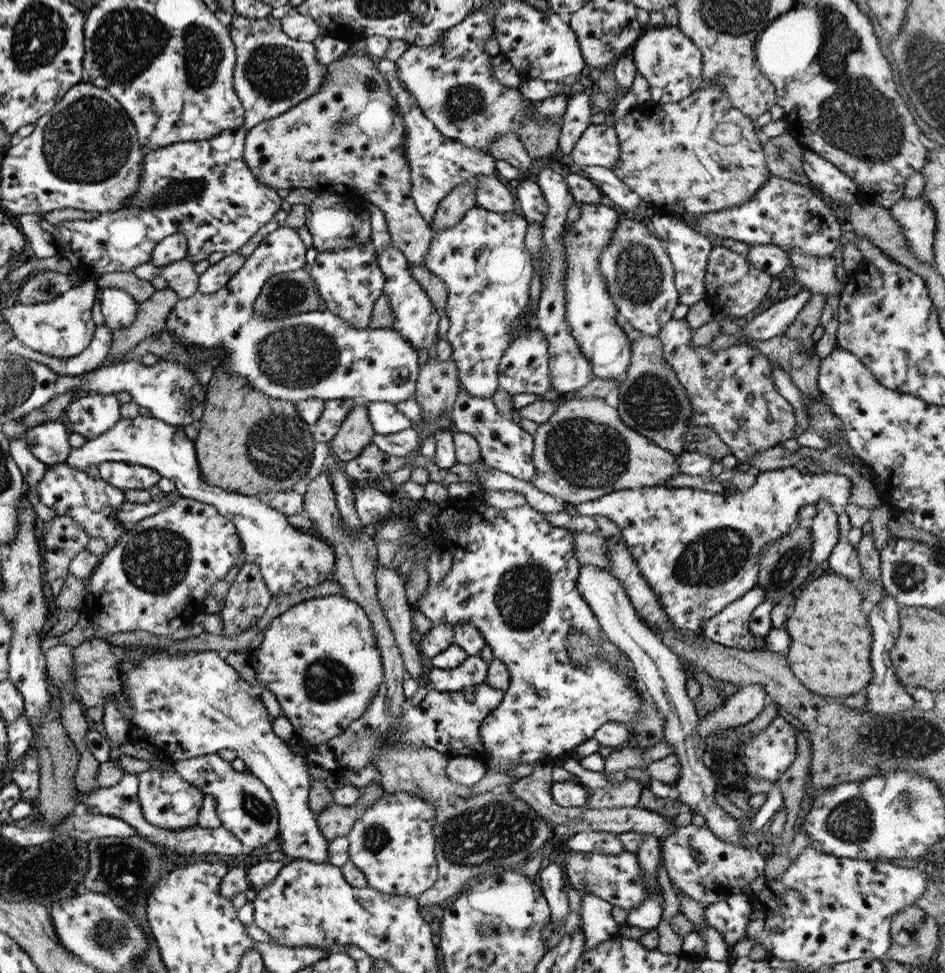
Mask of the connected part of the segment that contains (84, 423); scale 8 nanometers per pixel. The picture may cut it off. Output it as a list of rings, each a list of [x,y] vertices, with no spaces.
[[[88,394],[71,401],[64,414],[71,424],[71,433],[77,432],[89,440],[103,434],[118,420],[119,402],[114,394]]]

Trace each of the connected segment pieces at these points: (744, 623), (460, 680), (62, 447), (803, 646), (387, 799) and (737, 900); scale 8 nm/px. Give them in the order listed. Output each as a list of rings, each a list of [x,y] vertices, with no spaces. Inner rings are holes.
[[[756,584],[729,603],[700,627],[700,634],[706,641],[727,648],[744,651],[765,651],[764,640],[754,638],[748,628],[751,612],[765,600],[765,592]]]
[[[479,654],[468,656],[459,666],[441,670],[439,668],[429,667],[425,669],[426,677],[429,678],[429,684],[433,684],[431,690],[437,692],[457,692],[481,684],[486,677],[488,664],[483,662]]]
[[[58,420],[45,421],[29,428],[27,432],[25,432],[24,439],[29,452],[31,452],[37,460],[40,460],[46,465],[63,463],[69,452],[74,451],[69,447],[69,443],[67,443],[68,436],[65,425]]]
[[[819,571],[801,588],[793,614],[785,622],[791,640],[785,654],[790,669],[805,688],[819,696],[849,696],[863,690],[871,680],[867,656],[872,633],[859,604],[863,601],[854,582]]]
[[[403,791],[383,792],[381,797],[365,807],[359,819],[354,821],[351,830],[344,837],[348,842],[349,858],[364,875],[367,886],[385,894],[417,897],[437,878],[437,864],[434,849],[437,848],[433,838],[433,803],[425,797]]]
[[[747,893],[729,894],[704,908],[704,920],[721,933],[727,946],[745,938],[745,925],[749,923],[749,896]]]

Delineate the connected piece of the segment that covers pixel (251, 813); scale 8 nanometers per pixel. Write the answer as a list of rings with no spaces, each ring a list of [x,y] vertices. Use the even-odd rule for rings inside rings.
[[[217,753],[176,760],[172,763],[172,770],[187,783],[201,789],[204,795],[213,797],[221,827],[233,833],[246,851],[272,848],[275,836],[278,836],[278,812],[269,790],[257,776],[253,776],[251,772],[234,772]]]

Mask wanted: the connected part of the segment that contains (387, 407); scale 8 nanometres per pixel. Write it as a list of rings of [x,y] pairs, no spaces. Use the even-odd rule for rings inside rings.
[[[373,401],[367,404],[367,418],[374,433],[393,434],[411,426],[411,420],[405,418],[395,405],[387,402]]]

